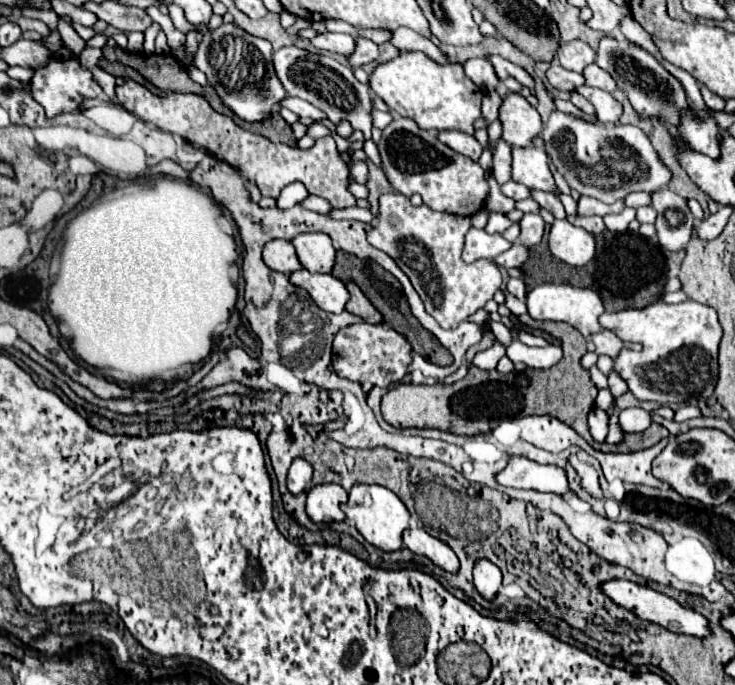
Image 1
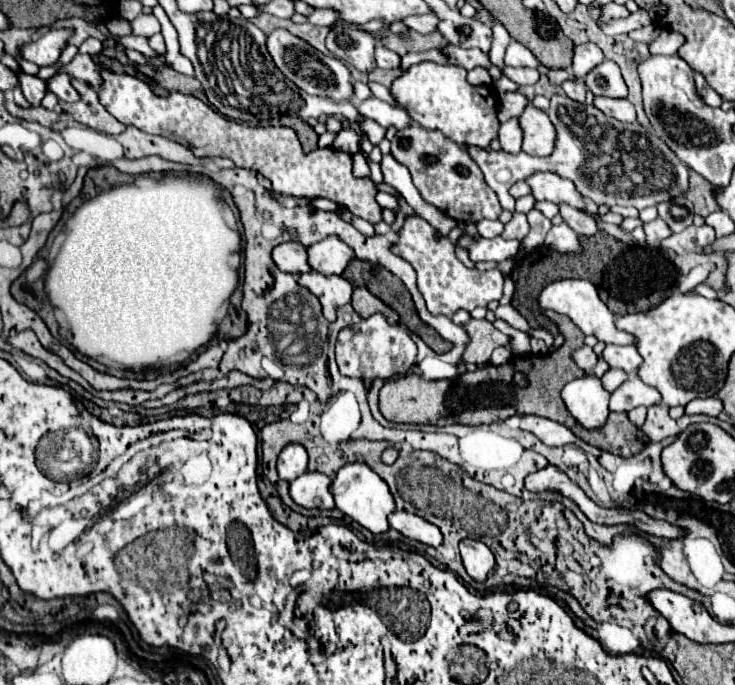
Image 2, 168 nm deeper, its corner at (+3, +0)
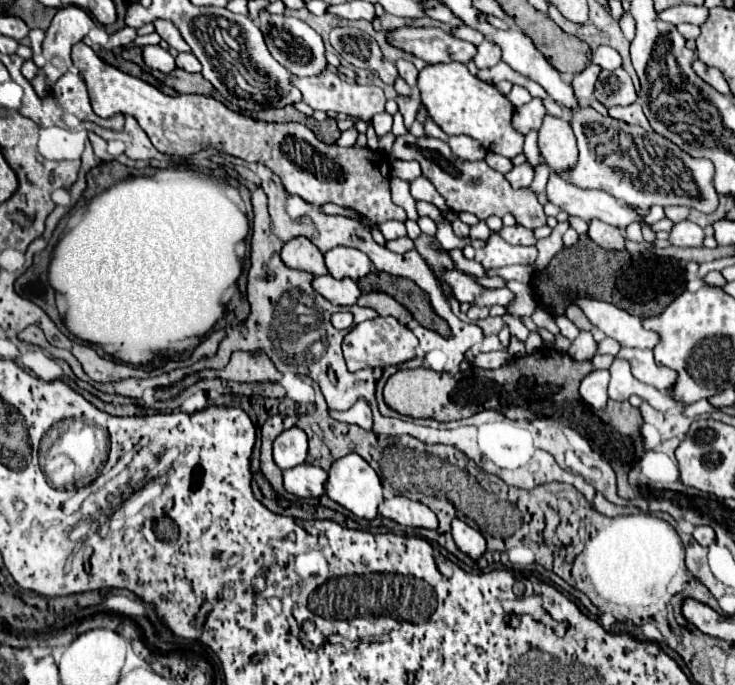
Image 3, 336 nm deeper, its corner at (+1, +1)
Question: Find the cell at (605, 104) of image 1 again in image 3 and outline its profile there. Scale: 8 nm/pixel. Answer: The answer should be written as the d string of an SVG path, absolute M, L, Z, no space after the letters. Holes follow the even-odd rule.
M632 103L628 107L610 107L610 117L618 119L618 121L624 121L624 123L630 123L630 125L640 125L644 127L648 133L652 131L646 115L642 113L642 107L638 103Z

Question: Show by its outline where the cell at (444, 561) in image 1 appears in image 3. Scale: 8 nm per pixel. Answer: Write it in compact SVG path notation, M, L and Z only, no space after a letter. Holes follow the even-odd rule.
M404 495L386 497L380 503L378 511L380 511L380 515L384 515L400 525L406 525L406 527L426 527L426 529L438 527L438 519L430 507L426 507L420 501L412 501Z

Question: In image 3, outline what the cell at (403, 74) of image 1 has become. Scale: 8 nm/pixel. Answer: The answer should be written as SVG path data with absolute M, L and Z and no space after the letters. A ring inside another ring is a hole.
M464 63L428 65L420 71L418 89L428 115L446 135L468 135L486 151L500 153L510 159L522 153L524 137L512 127L514 105L494 85L472 75Z

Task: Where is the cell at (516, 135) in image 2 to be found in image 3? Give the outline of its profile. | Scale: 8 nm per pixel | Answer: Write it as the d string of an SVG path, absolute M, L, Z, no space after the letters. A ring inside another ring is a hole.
M532 99L528 105L516 109L512 123L514 123L514 127L518 127L518 131L522 131L526 135L526 131L530 131L530 127L540 129L544 115L546 115L546 107L544 107L542 99Z

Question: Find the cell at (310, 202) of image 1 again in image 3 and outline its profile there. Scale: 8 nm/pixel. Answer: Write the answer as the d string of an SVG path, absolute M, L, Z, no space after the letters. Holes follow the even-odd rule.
M400 237L394 241L388 241L388 249L392 249L394 253L406 253L414 249L414 241L410 237Z

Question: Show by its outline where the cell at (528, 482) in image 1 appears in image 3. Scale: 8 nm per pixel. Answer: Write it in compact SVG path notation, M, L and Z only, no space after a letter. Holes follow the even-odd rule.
M708 525L696 527L692 535L694 535L694 539L696 539L702 547L710 547L712 543L716 543L716 533L714 533L714 529L708 527Z

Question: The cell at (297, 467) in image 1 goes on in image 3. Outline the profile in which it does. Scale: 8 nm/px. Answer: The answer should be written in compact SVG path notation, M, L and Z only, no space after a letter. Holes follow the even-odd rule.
M300 427L282 431L274 441L274 461L280 469L290 469L304 463L308 457L306 433Z

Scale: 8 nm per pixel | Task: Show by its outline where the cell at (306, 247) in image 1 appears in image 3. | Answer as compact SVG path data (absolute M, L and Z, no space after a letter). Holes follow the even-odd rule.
M334 247L324 257L330 275L336 279L348 277L358 281L372 271L372 261L368 259L368 255L352 247Z

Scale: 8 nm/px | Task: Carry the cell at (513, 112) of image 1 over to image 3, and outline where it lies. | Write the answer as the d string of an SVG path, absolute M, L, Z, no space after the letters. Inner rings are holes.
M546 115L538 133L542 159L556 175L566 175L578 163L578 145L570 123L566 119Z

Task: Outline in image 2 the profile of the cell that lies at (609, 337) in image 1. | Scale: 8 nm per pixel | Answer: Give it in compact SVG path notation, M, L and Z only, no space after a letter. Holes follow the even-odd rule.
M606 344L602 358L608 362L610 368L622 368L630 376L636 374L636 368L640 366L642 356L636 352L636 346L616 346L616 344Z

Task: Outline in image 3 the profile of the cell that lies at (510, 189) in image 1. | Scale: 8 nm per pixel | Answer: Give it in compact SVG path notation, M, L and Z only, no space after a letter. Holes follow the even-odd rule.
M530 163L514 167L510 173L506 173L506 179L510 181L512 187L518 187L518 189L528 187L532 183L532 179L534 179L534 167Z

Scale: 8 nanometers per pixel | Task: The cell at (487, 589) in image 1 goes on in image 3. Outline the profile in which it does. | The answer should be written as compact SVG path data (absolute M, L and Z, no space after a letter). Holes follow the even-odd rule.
M458 517L452 519L452 537L454 537L458 549L464 551L466 555L470 555L472 559L478 559L486 551L486 539L482 537L482 533L478 529L466 525Z

